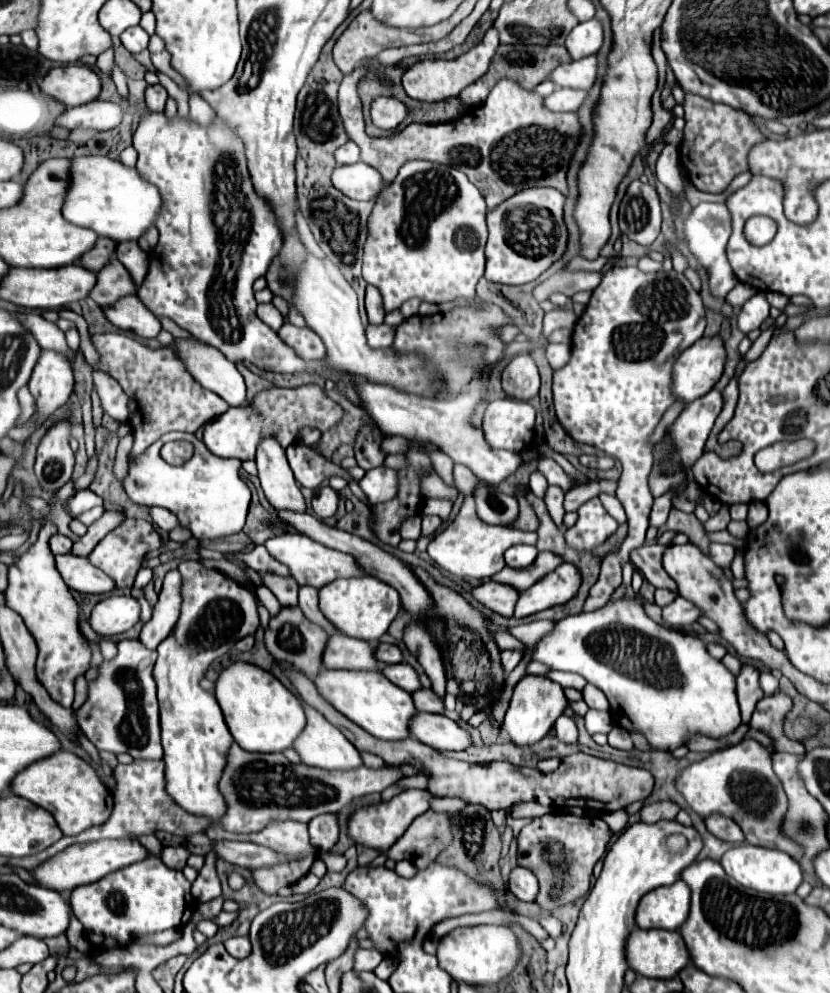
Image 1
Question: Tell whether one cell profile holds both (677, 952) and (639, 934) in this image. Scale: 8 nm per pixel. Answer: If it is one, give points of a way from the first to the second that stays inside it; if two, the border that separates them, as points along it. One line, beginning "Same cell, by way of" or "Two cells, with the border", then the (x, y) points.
Same cell, by way of (657, 949)

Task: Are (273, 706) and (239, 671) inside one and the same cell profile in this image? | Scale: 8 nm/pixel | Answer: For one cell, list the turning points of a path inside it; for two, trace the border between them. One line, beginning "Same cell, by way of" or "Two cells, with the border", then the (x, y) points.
Same cell, by way of (256, 689)

